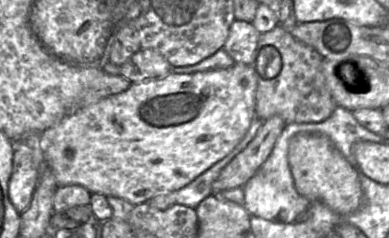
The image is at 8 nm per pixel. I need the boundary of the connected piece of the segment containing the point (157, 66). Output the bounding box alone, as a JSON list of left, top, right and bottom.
[120,49,171,83]

